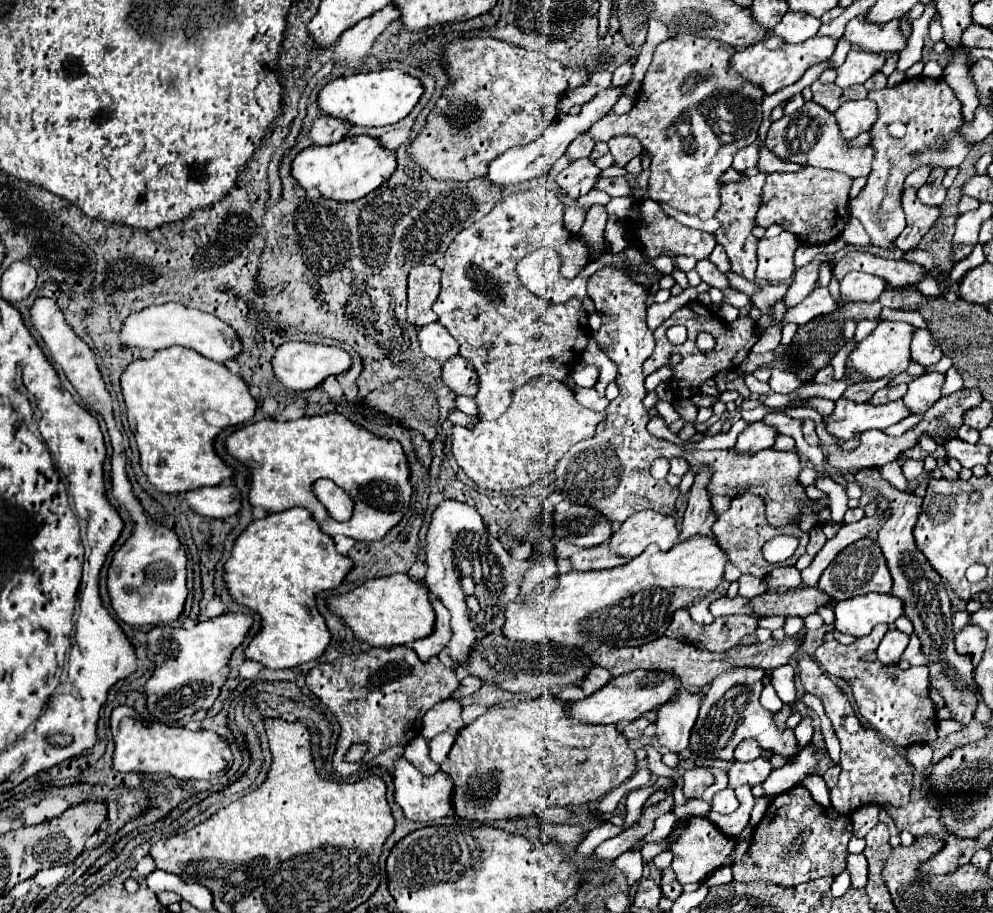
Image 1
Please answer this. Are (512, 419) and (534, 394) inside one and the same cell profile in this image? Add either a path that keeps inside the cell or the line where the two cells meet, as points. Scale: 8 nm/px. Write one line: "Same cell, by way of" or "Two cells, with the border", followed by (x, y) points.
Same cell, by way of (516, 412)

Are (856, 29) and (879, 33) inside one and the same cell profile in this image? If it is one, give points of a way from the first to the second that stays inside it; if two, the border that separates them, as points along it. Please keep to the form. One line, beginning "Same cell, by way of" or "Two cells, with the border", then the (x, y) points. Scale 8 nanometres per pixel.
Same cell, by way of (868, 39)

